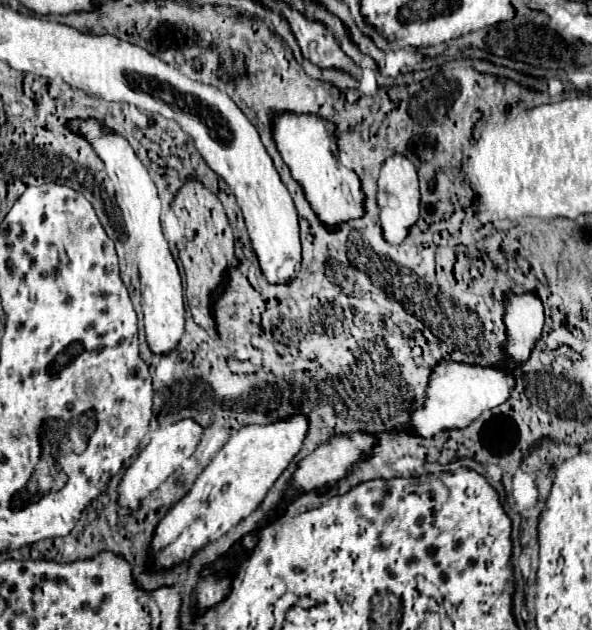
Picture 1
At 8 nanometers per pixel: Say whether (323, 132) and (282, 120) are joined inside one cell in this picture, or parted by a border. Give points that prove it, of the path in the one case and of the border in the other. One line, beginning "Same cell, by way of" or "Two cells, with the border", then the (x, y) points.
Same cell, by way of (303, 133)

